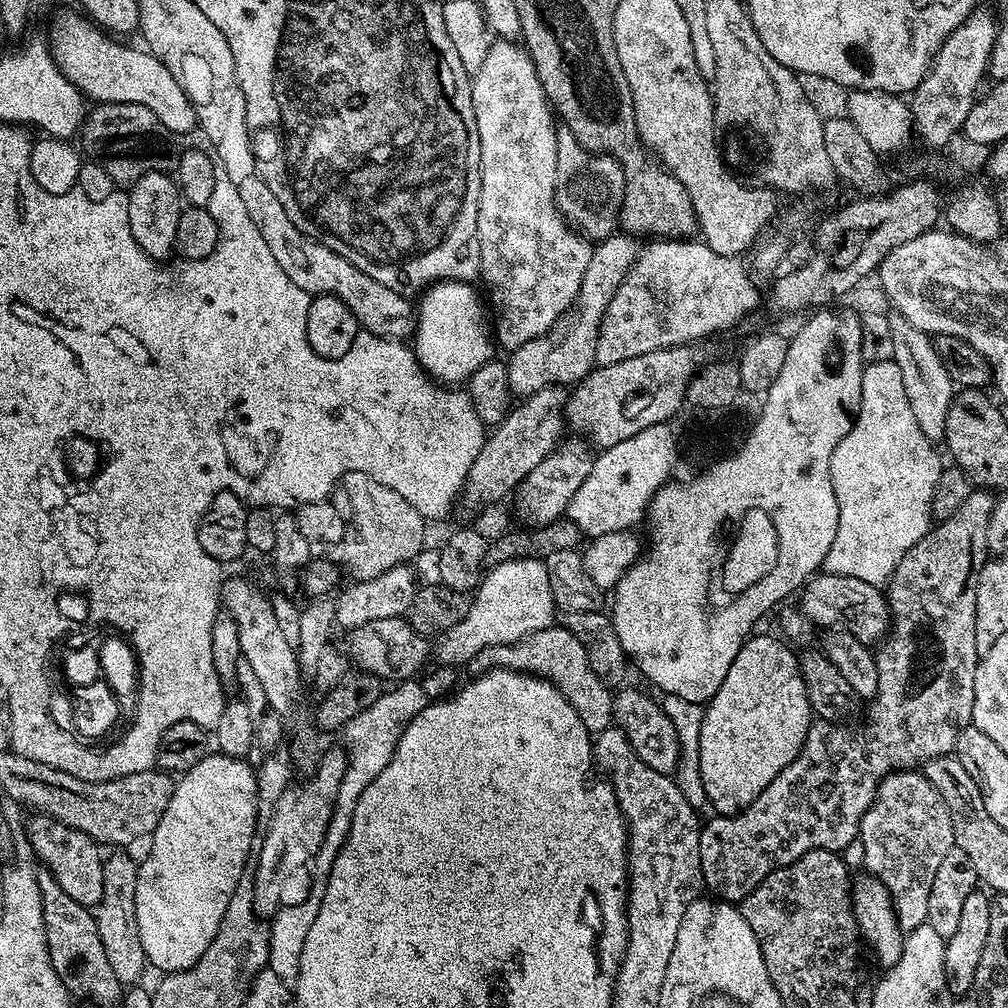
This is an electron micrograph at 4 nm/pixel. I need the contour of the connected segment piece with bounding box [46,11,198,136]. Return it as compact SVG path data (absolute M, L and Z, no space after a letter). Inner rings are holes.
M60 12L52 20L52 29L46 35L47 43L50 45L50 51L54 62L60 67L60 72L67 80L83 92L89 101L96 104L137 104L146 106L146 110L154 110L158 114L158 122L169 134L176 132L184 136L187 132L197 131L196 111L182 86L178 86L178 78L170 74L167 66L160 61L157 56L143 47L131 48L128 44L119 44L115 35L109 34L103 28L92 23L87 16L76 12Z

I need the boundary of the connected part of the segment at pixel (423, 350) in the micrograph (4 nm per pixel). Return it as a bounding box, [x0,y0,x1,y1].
[414,280,494,386]

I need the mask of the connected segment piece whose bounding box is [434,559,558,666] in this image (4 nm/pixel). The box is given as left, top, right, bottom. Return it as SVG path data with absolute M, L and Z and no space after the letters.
M517 559L489 567L471 602L466 618L462 618L458 626L450 626L450 630L443 632L435 641L434 656L439 663L467 665L478 650L518 642L538 630L553 627L558 616L543 559Z

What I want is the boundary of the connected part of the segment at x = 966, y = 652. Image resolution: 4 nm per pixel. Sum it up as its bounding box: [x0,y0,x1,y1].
[700,490,997,902]

